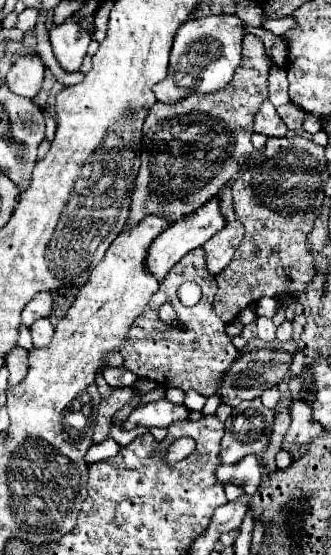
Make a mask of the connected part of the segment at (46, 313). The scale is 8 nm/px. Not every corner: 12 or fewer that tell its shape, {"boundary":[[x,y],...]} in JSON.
{"boundary":[[37,292],[21,312],[29,328],[53,314],[51,292]]}

